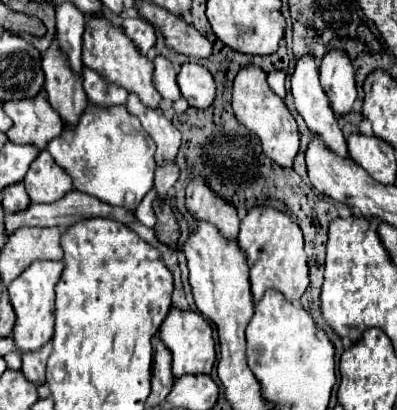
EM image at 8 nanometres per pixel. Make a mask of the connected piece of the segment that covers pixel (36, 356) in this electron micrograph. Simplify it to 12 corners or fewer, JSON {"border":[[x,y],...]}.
{"border":[[50,342],[22,354],[22,372],[34,384],[44,384]]}

